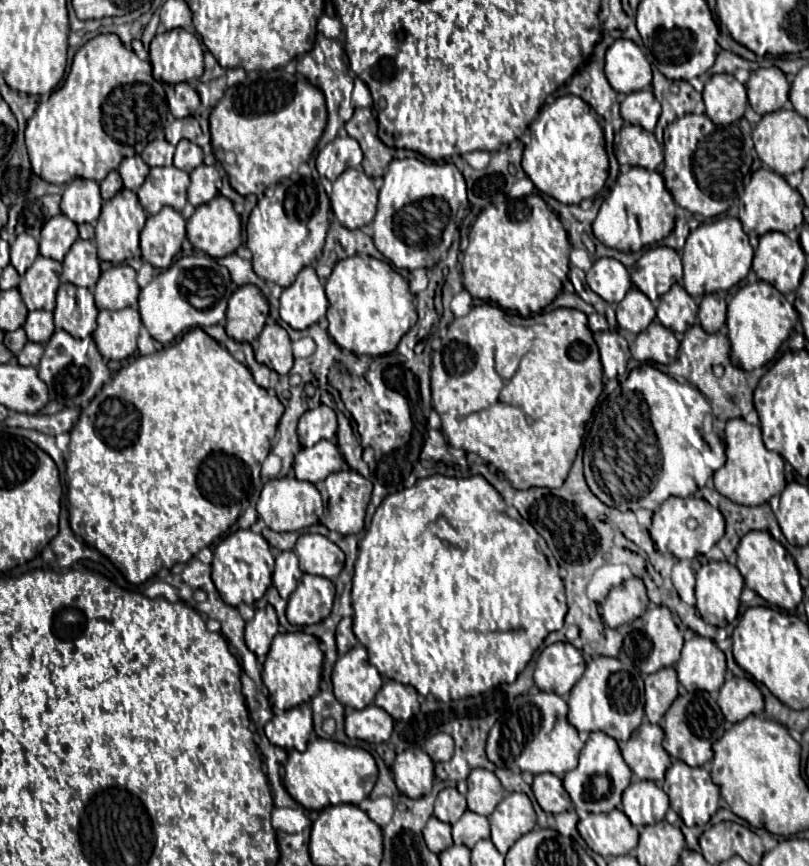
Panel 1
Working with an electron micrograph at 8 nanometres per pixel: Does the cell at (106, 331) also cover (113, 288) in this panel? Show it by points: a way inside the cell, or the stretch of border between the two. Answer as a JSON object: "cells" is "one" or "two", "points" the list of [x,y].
{"cells":"two","points":[[99,312],[102,309],[120,310],[128,307],[138,307]]}

